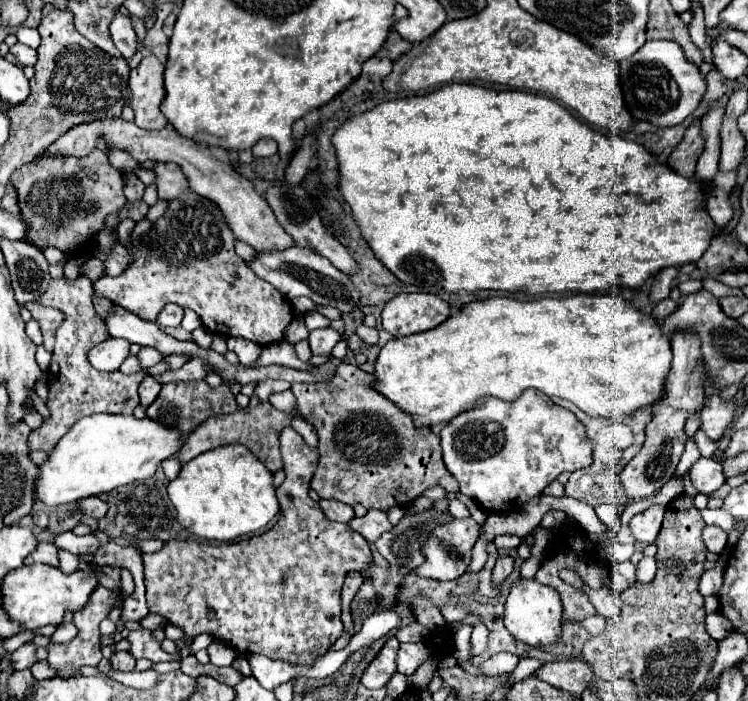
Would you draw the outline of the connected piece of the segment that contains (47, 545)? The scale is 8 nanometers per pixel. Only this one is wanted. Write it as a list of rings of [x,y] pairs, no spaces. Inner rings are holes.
[[[40,542],[38,548],[24,560],[24,564],[48,564],[48,566],[58,566],[58,548],[52,542]]]

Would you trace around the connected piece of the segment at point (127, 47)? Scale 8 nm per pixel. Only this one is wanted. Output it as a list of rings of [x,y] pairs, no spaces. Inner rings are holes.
[[[118,12],[112,26],[110,26],[110,34],[112,34],[112,40],[116,44],[116,48],[120,50],[122,58],[132,58],[136,52],[138,52],[138,38],[136,38],[136,30],[134,30],[134,24],[130,20],[128,14],[122,14]]]

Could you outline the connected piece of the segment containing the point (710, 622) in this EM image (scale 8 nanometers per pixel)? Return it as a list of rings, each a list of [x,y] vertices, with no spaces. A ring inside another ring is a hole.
[[[720,612],[708,614],[706,620],[704,620],[704,624],[706,624],[706,632],[708,632],[708,634],[712,636],[712,640],[716,640],[716,642],[724,640],[724,638],[732,632],[732,624],[730,624],[728,620],[724,620],[724,616],[722,616]]]

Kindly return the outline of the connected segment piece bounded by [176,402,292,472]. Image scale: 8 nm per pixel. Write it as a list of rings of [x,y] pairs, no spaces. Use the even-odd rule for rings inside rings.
[[[258,402],[256,408],[238,408],[232,414],[224,414],[224,416],[216,416],[216,418],[208,418],[208,422],[202,422],[194,432],[190,432],[186,436],[186,442],[182,446],[182,450],[176,454],[176,458],[186,464],[188,460],[196,458],[202,452],[214,450],[218,446],[226,446],[226,444],[244,444],[246,448],[250,448],[272,472],[282,470],[282,460],[280,460],[280,448],[278,448],[278,436],[280,432],[290,426],[292,416],[286,412],[280,412],[276,408],[272,408],[270,402]]]

